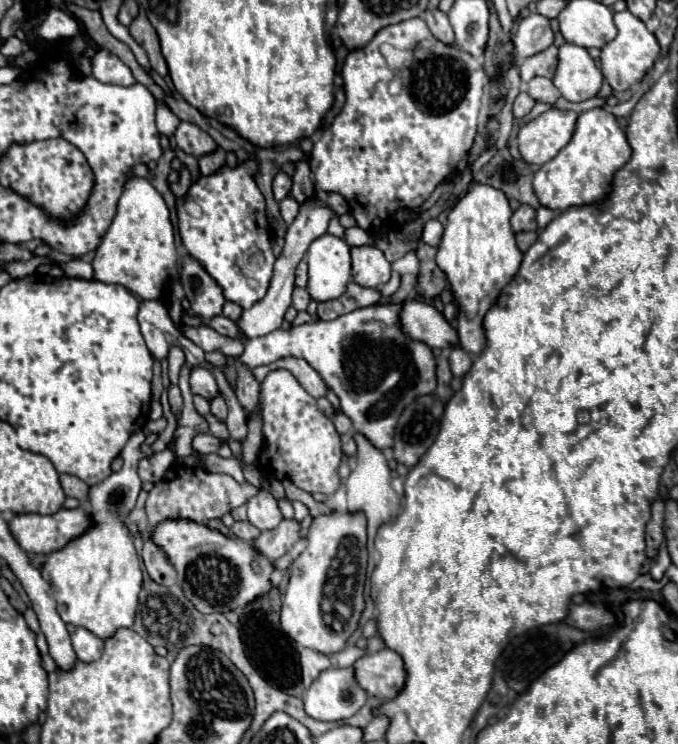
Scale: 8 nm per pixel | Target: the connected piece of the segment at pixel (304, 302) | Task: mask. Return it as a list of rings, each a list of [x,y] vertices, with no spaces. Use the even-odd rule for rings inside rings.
[[[294,288],[294,294],[292,294],[292,306],[296,310],[306,310],[310,302],[310,294],[304,290],[304,288]]]

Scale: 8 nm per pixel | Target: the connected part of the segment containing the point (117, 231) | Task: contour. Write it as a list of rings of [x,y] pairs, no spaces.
[[[134,176],[124,186],[124,192],[118,200],[118,212],[96,250],[92,266],[94,278],[100,282],[122,284],[142,300],[162,298],[164,282],[178,272],[178,254],[174,246],[170,212],[148,178]]]

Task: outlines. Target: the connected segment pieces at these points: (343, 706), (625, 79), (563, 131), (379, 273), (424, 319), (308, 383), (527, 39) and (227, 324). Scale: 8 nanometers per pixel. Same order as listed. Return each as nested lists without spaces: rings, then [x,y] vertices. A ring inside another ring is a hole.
[[[328,668],[312,682],[304,696],[304,710],[314,720],[338,722],[354,716],[366,702],[352,668]]]
[[[628,10],[616,12],[614,24],[618,28],[618,36],[602,48],[600,62],[602,62],[602,74],[608,80],[608,84],[612,86],[612,90],[622,92],[622,90],[628,90],[632,84],[640,82],[642,76],[652,68],[654,60],[660,54],[660,44],[658,44],[656,36],[652,32],[648,32],[646,24],[640,18],[636,18],[634,14],[630,14]]]
[[[548,110],[524,124],[518,132],[518,148],[528,164],[546,164],[568,144],[576,124],[572,110]]]
[[[376,246],[352,248],[352,276],[364,288],[378,288],[390,280],[390,262]]]
[[[404,300],[398,316],[402,332],[416,342],[424,342],[430,348],[452,348],[458,344],[456,330],[444,320],[444,316],[426,302]]]
[[[288,356],[288,358],[280,358],[280,360],[276,360],[276,362],[272,362],[272,364],[266,364],[266,366],[258,366],[258,368],[254,370],[254,376],[256,376],[258,380],[262,380],[270,370],[278,370],[278,368],[284,368],[284,370],[292,372],[292,374],[296,376],[296,380],[302,384],[302,388],[304,388],[310,396],[314,396],[314,398],[326,396],[326,392],[328,392],[326,382],[324,382],[324,380],[320,378],[320,374],[318,374],[306,360],[302,360],[302,358],[292,358],[292,356]]]
[[[530,14],[518,22],[512,42],[518,58],[524,60],[528,56],[534,56],[546,50],[552,44],[552,38],[554,38],[554,32],[550,30],[548,20],[540,14]]]
[[[214,316],[206,322],[210,328],[214,328],[218,334],[230,334],[230,338],[240,338],[244,340],[244,336],[240,336],[238,328],[236,328],[236,322],[234,320],[228,320],[224,316]]]

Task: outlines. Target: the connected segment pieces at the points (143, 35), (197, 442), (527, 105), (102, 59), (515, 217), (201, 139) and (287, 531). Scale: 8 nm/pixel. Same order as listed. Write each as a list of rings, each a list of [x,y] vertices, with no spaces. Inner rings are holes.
[[[140,12],[136,20],[132,20],[132,24],[128,26],[132,38],[146,50],[148,58],[150,58],[150,66],[162,76],[166,78],[168,76],[168,66],[166,66],[166,60],[160,52],[160,40],[158,40],[158,34],[156,30],[152,28],[152,24],[148,22],[146,14]]]
[[[198,434],[198,436],[194,436],[194,440],[192,440],[192,448],[194,448],[198,454],[202,454],[202,456],[212,454],[212,452],[218,452],[220,444],[222,444],[220,440],[204,440],[204,434]]]
[[[520,92],[514,100],[514,116],[516,118],[524,118],[534,106],[534,98],[530,98],[526,92]]]
[[[98,50],[98,54],[92,58],[92,74],[100,82],[110,82],[120,86],[136,84],[130,68],[116,54],[108,50]]]
[[[522,204],[514,214],[512,214],[512,230],[518,234],[518,232],[530,232],[530,230],[536,230],[536,210],[528,204]]]
[[[180,122],[174,132],[174,140],[180,150],[184,150],[186,154],[192,154],[196,158],[200,158],[202,154],[208,154],[216,148],[216,142],[202,128],[198,128],[192,122]]]
[[[282,520],[280,526],[276,526],[274,530],[262,532],[254,540],[252,548],[264,558],[268,558],[270,562],[274,562],[280,556],[284,556],[300,540],[298,532],[300,532],[300,524],[296,520]]]

